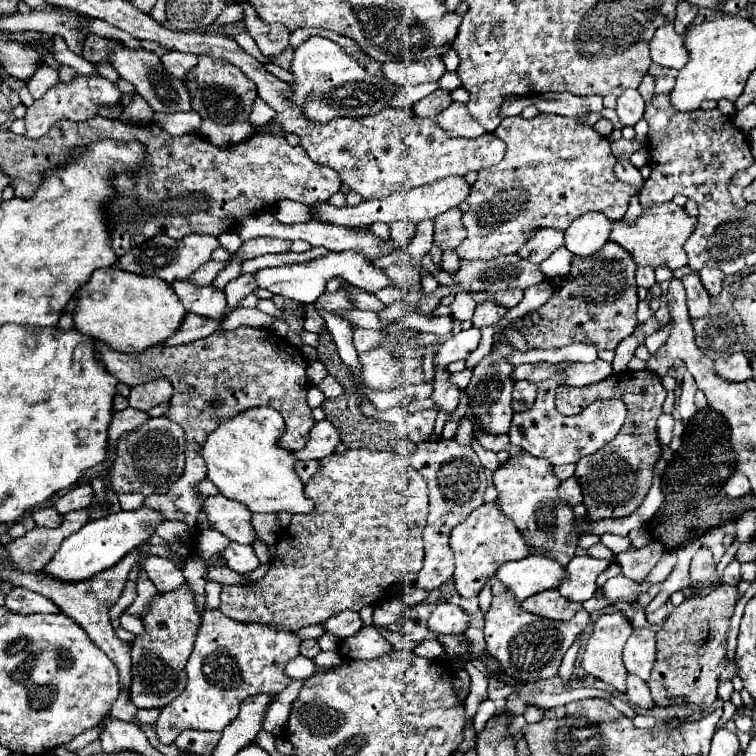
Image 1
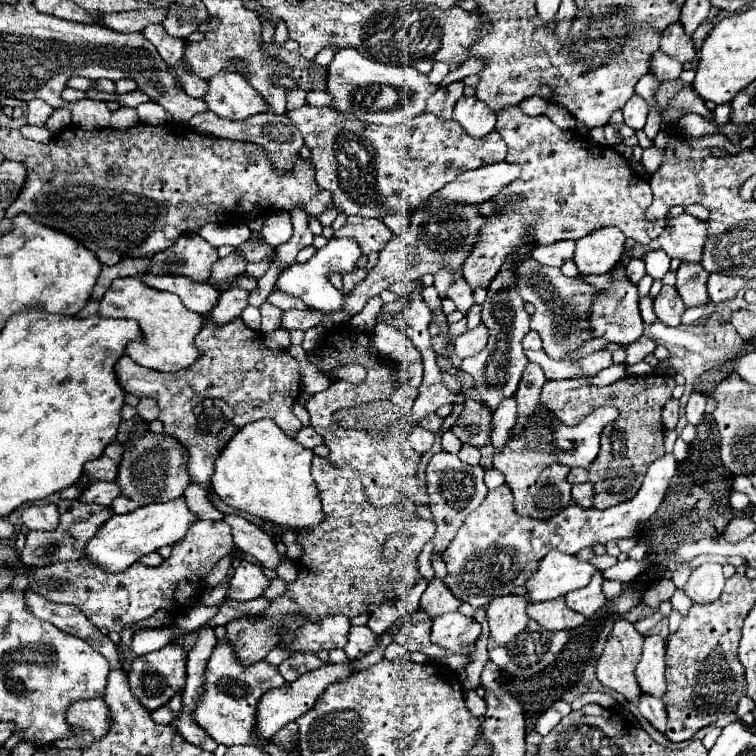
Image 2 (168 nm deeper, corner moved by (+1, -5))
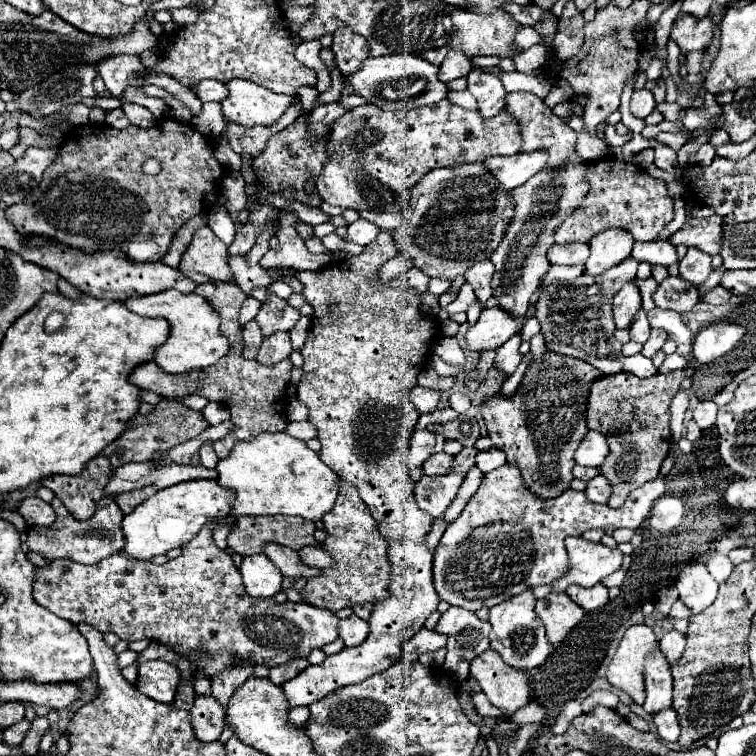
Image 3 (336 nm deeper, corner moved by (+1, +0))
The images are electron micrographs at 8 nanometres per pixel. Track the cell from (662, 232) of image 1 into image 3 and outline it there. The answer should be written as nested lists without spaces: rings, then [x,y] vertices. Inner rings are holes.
[[[712,215],[708,219],[692,217],[688,225],[676,231],[668,241],[674,245],[684,243],[688,247],[698,247],[708,255],[716,255],[722,247],[722,223],[724,219],[720,219],[718,215]]]

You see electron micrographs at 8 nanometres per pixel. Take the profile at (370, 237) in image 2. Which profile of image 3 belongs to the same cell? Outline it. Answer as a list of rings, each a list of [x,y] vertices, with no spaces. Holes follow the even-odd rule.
[[[380,231],[378,239],[376,239],[374,243],[370,243],[370,245],[364,247],[364,253],[362,253],[362,255],[358,255],[358,257],[348,257],[348,259],[344,259],[344,261],[334,261],[334,263],[330,263],[328,267],[324,267],[324,269],[320,269],[320,271],[300,271],[300,273],[298,273],[298,279],[304,283],[304,291],[302,291],[302,295],[304,295],[306,301],[314,307],[314,317],[312,317],[312,325],[310,325],[310,329],[308,329],[306,343],[304,343],[304,349],[302,349],[302,357],[304,357],[304,367],[302,367],[302,369],[304,369],[304,375],[302,375],[302,379],[300,379],[300,383],[298,383],[296,399],[302,401],[302,403],[308,407],[308,421],[310,421],[310,423],[316,427],[316,431],[318,431],[318,441],[322,443],[320,459],[322,459],[328,467],[332,467],[332,471],[336,471],[336,475],[340,475],[344,481],[350,481],[350,483],[358,489],[362,501],[368,505],[372,517],[376,519],[376,523],[378,523],[378,527],[380,527],[380,535],[382,535],[382,537],[386,539],[386,543],[388,543],[388,561],[392,563],[392,577],[390,577],[390,587],[388,587],[388,593],[390,593],[390,595],[374,605],[374,611],[372,611],[372,615],[370,615],[370,619],[368,619],[370,635],[368,635],[368,639],[366,639],[364,643],[360,643],[360,645],[356,645],[356,647],[344,647],[340,653],[336,653],[336,655],[328,655],[328,657],[324,659],[324,663],[320,663],[320,665],[310,665],[310,667],[308,667],[306,671],[302,671],[296,679],[284,683],[282,691],[284,691],[284,695],[288,697],[290,709],[292,709],[292,707],[300,707],[300,705],[310,705],[310,703],[314,703],[314,701],[326,697],[328,693],[332,693],[332,691],[336,691],[336,689],[340,689],[340,687],[346,687],[346,685],[352,685],[352,683],[360,683],[362,679],[368,679],[368,675],[374,675],[374,673],[378,673],[378,671],[386,671],[394,661],[400,659],[402,645],[404,645],[404,643],[406,643],[406,641],[408,641],[420,627],[424,627],[424,621],[430,617],[430,613],[436,611],[436,607],[438,607],[438,603],[440,603],[440,599],[438,599],[438,595],[436,595],[436,591],[434,591],[434,583],[432,583],[432,553],[428,551],[428,545],[424,543],[424,541],[426,541],[426,535],[428,535],[430,529],[432,529],[434,517],[432,517],[430,513],[422,511],[422,509],[416,505],[416,497],[414,497],[414,481],[410,479],[410,475],[408,475],[408,471],[406,471],[406,465],[404,465],[404,453],[406,453],[408,447],[410,447],[412,433],[414,433],[414,427],[416,427],[418,417],[420,417],[418,409],[416,409],[414,403],[410,401],[410,391],[418,385],[418,381],[416,381],[418,373],[420,373],[422,367],[428,363],[430,355],[434,353],[434,345],[442,339],[442,325],[436,321],[434,315],[428,315],[426,311],[422,311],[422,293],[418,293],[416,289],[410,289],[406,277],[390,279],[386,285],[380,283],[380,267],[382,267],[388,259],[392,259],[396,253],[398,253],[398,249],[396,249],[396,245],[394,245],[392,233],[390,233],[390,231]]]

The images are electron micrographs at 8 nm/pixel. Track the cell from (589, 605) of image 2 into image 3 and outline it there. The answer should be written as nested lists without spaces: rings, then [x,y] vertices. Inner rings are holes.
[[[602,583],[588,587],[588,589],[580,587],[580,585],[568,585],[566,595],[588,613],[594,609],[600,609],[608,603],[608,589]]]

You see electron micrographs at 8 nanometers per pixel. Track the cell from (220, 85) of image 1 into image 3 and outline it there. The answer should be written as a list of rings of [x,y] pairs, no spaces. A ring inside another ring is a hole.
[[[232,79],[226,85],[230,95],[224,99],[222,109],[230,123],[238,123],[244,127],[274,125],[284,111],[298,101],[298,95],[280,95],[260,87],[256,83],[248,83],[246,79]]]

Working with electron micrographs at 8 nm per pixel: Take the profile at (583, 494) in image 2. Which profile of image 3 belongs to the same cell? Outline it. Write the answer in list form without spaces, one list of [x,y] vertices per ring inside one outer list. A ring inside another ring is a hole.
[[[598,475],[596,479],[588,481],[588,489],[586,489],[586,495],[592,503],[606,503],[612,495],[612,485],[606,477]]]

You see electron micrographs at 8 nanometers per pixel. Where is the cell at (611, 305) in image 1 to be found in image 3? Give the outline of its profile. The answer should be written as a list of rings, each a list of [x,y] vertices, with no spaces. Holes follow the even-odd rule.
[[[626,283],[618,295],[614,297],[614,319],[616,319],[616,327],[618,329],[626,329],[630,327],[636,311],[642,307],[642,299],[640,299],[640,291],[638,285]]]

